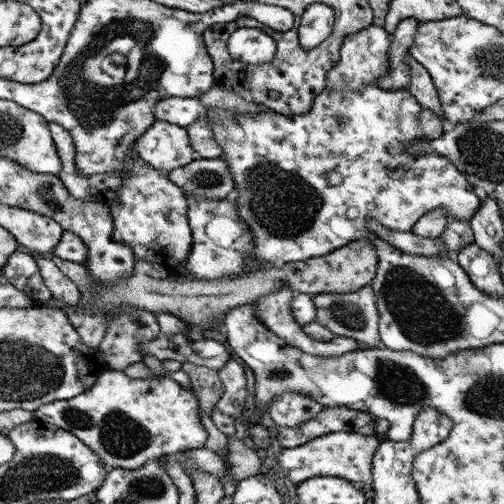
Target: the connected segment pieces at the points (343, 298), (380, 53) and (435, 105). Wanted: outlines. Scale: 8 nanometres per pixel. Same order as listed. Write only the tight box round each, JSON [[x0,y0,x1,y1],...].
[[314,285,381,348],[327,22,392,91],[407,52,443,120]]

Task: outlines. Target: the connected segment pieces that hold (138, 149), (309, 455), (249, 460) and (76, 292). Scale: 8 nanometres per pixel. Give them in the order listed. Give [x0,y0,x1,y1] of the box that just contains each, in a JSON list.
[[133,121,198,174],[278,432,380,485],[222,434,263,495],[36,256,82,306]]

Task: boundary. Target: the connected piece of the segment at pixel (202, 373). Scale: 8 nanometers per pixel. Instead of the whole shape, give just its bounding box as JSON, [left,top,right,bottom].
[181,362,223,415]

